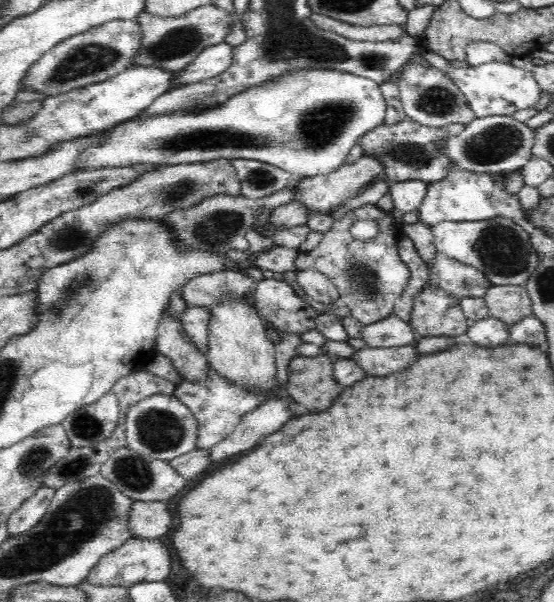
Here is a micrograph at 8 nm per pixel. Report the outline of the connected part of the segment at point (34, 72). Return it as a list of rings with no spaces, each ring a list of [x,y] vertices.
[[[138,19],[114,20],[94,26],[60,42],[36,61],[20,83],[20,91],[37,91],[46,98],[69,94],[71,90],[99,84],[135,66],[134,56],[142,47]]]

